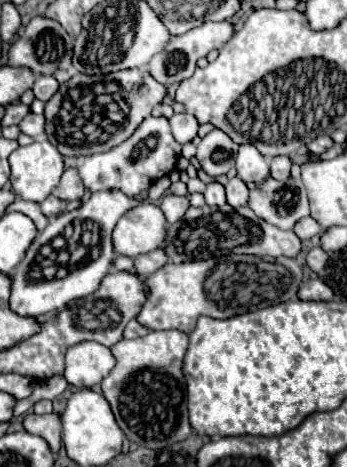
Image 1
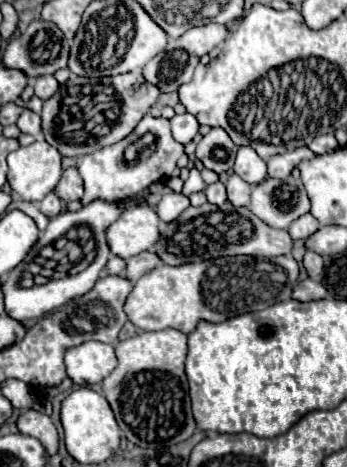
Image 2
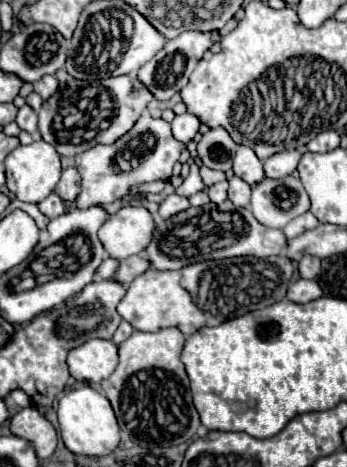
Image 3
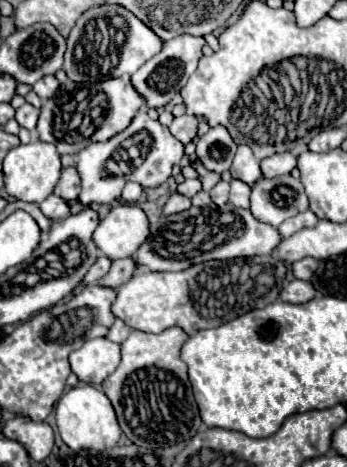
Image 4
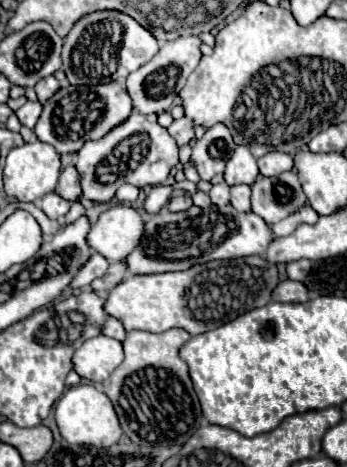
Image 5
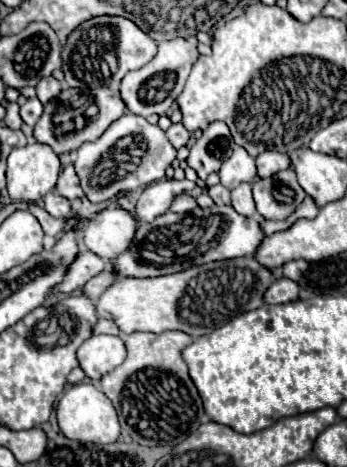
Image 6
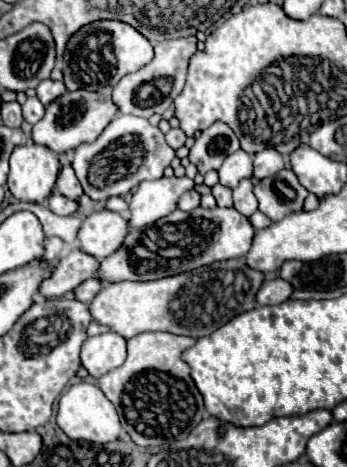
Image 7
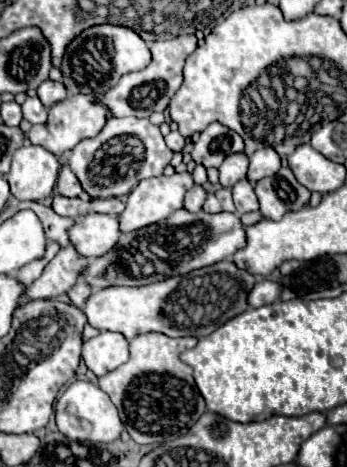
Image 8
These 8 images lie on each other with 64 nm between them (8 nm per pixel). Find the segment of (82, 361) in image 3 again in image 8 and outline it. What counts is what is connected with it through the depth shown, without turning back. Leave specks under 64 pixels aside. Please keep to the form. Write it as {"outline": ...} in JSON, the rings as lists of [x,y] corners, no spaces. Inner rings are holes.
{"outline":[[[100,332],[96,338],[84,342],[82,358],[88,370],[100,378],[128,360],[128,340],[120,332]]]}

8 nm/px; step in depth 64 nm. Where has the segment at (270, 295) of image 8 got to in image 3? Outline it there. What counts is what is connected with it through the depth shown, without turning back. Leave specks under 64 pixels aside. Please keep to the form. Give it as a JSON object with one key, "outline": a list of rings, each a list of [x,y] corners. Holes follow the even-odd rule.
{"outline":[[[300,278],[300,280],[296,280],[296,282],[292,282],[288,286],[288,296],[286,298],[290,302],[302,304],[302,302],[312,302],[312,300],[316,300],[320,296],[322,296],[322,290],[320,290],[316,280],[302,280]]]}

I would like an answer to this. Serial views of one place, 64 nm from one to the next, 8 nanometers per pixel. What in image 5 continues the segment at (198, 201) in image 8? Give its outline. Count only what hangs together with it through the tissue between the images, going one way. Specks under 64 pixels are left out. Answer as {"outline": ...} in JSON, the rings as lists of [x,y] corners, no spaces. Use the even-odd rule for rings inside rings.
{"outline":[[[176,194],[176,196],[172,196],[170,202],[168,202],[168,210],[170,210],[170,212],[184,212],[184,210],[188,210],[190,206],[192,206],[190,194]]]}

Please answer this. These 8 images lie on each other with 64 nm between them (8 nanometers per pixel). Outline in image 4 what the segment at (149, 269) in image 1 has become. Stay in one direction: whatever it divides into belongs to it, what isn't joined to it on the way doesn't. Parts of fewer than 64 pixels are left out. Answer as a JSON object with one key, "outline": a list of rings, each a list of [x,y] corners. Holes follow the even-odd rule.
{"outline":[[[124,258],[124,260],[114,260],[112,262],[112,268],[108,272],[108,276],[104,276],[104,280],[100,280],[100,286],[106,286],[106,288],[120,288],[122,284],[126,284],[132,274],[136,270],[136,264],[132,258]]]}

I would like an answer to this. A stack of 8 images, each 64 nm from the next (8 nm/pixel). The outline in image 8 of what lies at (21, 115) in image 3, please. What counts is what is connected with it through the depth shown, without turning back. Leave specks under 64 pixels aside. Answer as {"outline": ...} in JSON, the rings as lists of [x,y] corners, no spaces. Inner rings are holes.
{"outline":[[[38,96],[26,98],[26,102],[22,104],[22,114],[30,124],[46,124],[46,120],[48,120],[48,110],[38,100]]]}

